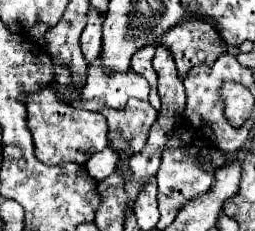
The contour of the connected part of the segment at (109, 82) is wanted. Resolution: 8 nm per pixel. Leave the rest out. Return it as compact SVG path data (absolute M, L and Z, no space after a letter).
M100 58L88 66L88 78L82 90L82 98L102 98L108 108L124 108L130 98L148 100L148 80L136 76L132 70L124 74L104 74L100 70Z

